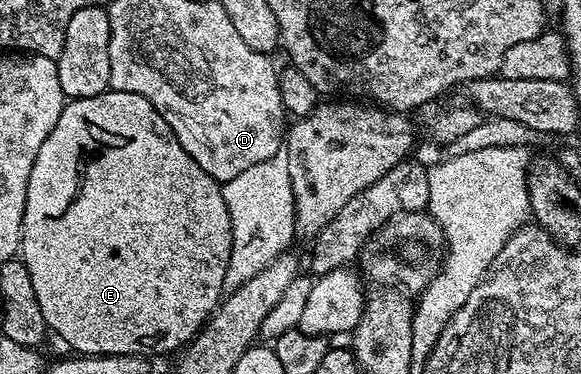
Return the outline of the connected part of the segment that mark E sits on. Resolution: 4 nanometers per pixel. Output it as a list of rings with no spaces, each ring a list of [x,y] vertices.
[[[110,89],[99,93],[95,97],[71,99],[66,102],[63,113],[59,113],[59,121],[55,121],[55,127],[51,129],[51,133],[47,133],[47,139],[43,141],[43,145],[39,145],[39,153],[35,157],[35,165],[31,165],[31,177],[27,181],[27,201],[25,202],[25,212],[23,213],[21,249],[19,252],[19,258],[25,264],[27,273],[31,273],[31,285],[35,285],[35,297],[39,297],[39,309],[43,309],[45,326],[52,334],[54,331],[67,346],[74,347],[75,350],[73,351],[78,356],[135,355],[144,357],[144,355],[165,355],[168,351],[178,350],[177,352],[180,352],[186,344],[197,336],[197,332],[209,322],[213,312],[217,310],[223,298],[227,261],[230,257],[231,219],[227,213],[227,203],[223,201],[221,184],[201,168],[199,161],[195,161],[189,156],[187,149],[183,149],[183,145],[179,145],[175,133],[167,125],[167,121],[163,121],[163,117],[155,109],[155,105],[151,105],[151,101],[147,101],[147,97],[139,97],[139,93],[123,93],[122,91]]]

